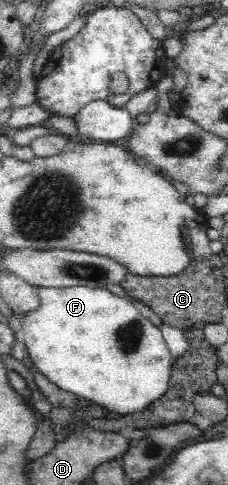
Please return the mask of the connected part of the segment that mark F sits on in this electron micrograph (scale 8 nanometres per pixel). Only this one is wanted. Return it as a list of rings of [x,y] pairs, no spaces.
[[[76,285],[62,288],[39,288],[39,308],[16,321],[20,338],[29,353],[30,366],[50,383],[67,393],[103,406],[106,410],[128,414],[144,410],[169,389],[173,356],[159,327],[134,308],[126,298],[107,289]]]

